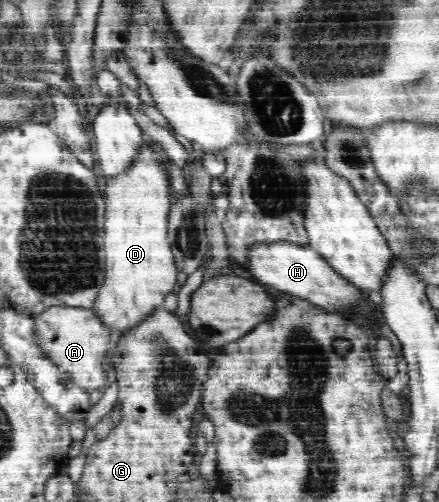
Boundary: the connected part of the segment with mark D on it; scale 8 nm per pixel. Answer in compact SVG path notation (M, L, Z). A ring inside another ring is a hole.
M143 141L142 153L138 155L134 167L114 179L103 177L105 181L104 199L106 215L104 222L103 246L105 249L105 281L100 287L93 307L98 319L106 328L128 332L148 319L156 309L162 307L165 297L172 293L179 275L175 258L168 240L168 214L171 207L168 173L158 162L152 144Z

